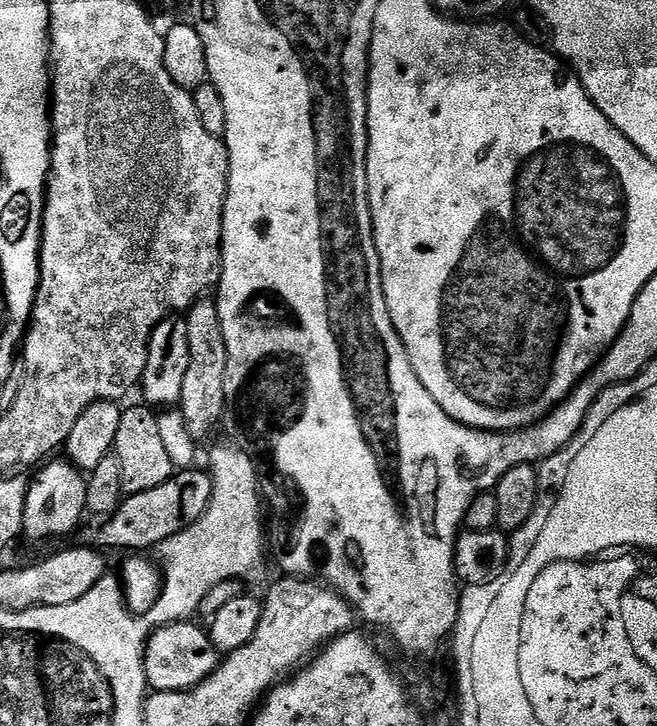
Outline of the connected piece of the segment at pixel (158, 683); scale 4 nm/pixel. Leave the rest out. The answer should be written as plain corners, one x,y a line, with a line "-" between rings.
177,622
157,628
148,637
148,644
144,648
144,673
152,692
185,692
187,688
193,688
194,685
202,683
206,677
211,676
221,659
221,653
217,652
203,627
199,628
196,622

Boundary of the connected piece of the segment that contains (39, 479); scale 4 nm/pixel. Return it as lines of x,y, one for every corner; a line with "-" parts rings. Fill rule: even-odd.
52,458
39,469
40,473
28,485
24,507
23,535
32,540
56,540
72,532
86,516
88,507
88,482
79,468
67,459
-
45,467
45,468
44,468
-
44,468
44,469
43,469

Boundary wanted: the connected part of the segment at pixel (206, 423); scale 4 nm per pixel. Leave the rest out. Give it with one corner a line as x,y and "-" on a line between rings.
211,299
196,301
183,317
186,322
186,334
190,338
190,370
186,370
186,379
182,381
182,398
178,411
184,415
186,426
197,442
204,439
220,424
226,412
226,338
222,334
222,322
218,310

